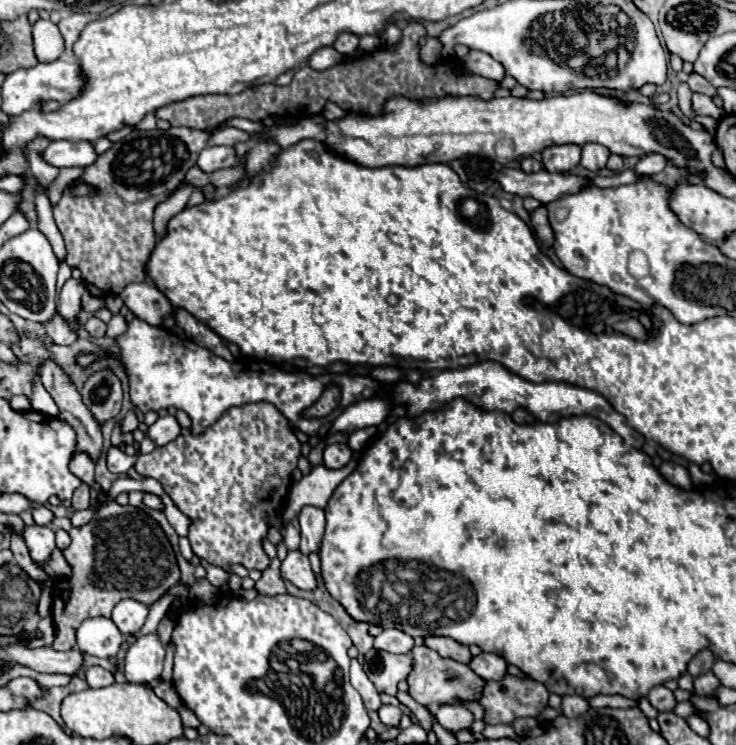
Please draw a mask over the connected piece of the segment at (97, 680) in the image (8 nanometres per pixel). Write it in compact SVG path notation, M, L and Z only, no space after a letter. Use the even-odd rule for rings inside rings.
M90 666L86 670L86 680L88 680L88 686L102 688L102 686L114 684L114 674L108 672L108 670L104 670L102 666Z

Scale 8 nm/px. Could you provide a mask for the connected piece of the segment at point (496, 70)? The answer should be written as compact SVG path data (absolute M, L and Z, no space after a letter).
M470 50L462 58L462 68L474 74L480 74L484 78L490 78L490 80L502 80L506 76L504 66L500 62L496 62L486 52L478 52L478 50Z

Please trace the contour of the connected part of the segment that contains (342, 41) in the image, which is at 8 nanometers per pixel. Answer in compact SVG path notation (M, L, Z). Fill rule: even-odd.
M342 32L336 42L334 42L334 48L342 54L352 54L356 48L358 48L358 36L356 34L350 34L350 32Z

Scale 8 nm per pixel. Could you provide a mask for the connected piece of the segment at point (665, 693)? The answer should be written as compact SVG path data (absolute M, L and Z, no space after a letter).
M656 686L656 688L652 688L652 690L648 692L648 700L650 700L650 704L652 704L658 712L674 710L674 706L676 706L676 698L674 698L672 690L666 688L666 686Z

